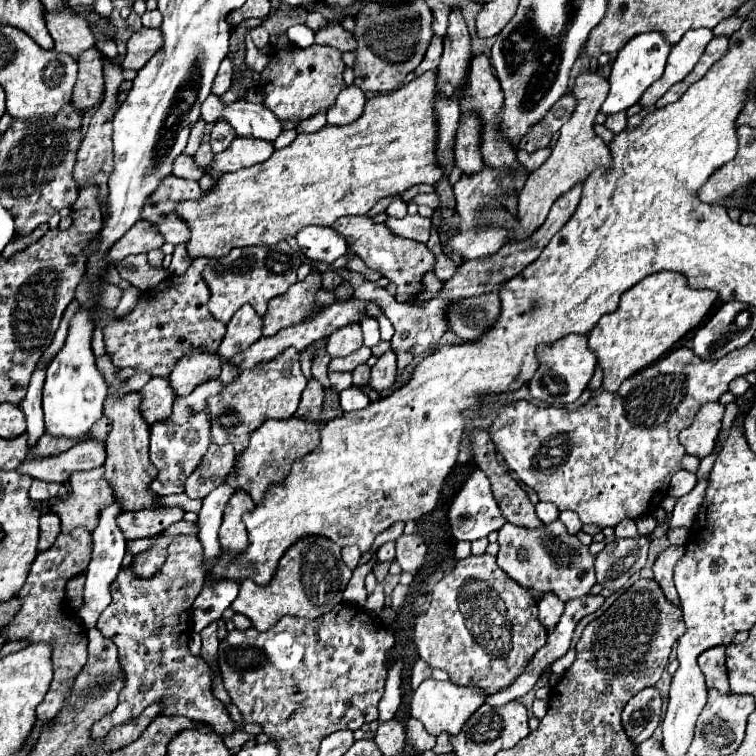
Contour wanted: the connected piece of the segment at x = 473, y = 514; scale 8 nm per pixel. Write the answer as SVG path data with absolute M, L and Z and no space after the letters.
M475 469L467 481L463 483L463 487L459 489L459 493L455 495L451 507L449 507L449 525L451 525L451 533L457 541L475 541L481 537L487 537L491 531L499 531L507 521L503 521L501 509L497 505L497 501L493 499L491 493L491 485L489 479L485 477L483 471Z

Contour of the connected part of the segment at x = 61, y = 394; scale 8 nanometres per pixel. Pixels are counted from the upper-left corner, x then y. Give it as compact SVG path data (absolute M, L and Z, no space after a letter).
M79 307L75 317L69 325L69 335L65 339L65 345L55 355L47 369L47 379L43 387L43 413L45 413L45 431L53 437L67 437L67 439L81 439L89 433L95 421L103 417L103 399L107 395L107 385L103 381L103 375L95 367L95 355L91 351L91 333L93 333L93 321L89 319L89 311Z

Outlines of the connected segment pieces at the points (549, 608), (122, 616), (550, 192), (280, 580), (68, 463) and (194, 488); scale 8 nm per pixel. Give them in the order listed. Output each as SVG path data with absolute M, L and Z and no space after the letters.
M545 593L539 599L537 607L539 607L539 619L551 631L557 625L559 617L563 615L563 601L559 601L559 597L555 597L553 593Z
M179 535L171 539L171 545L167 547L167 559L163 563L163 567L159 569L159 573L155 573L155 577L149 579L139 579L133 573L133 565L123 567L117 575L117 579L111 583L111 595L113 601L111 605L105 609L105 613L99 617L97 621L97 629L109 637L117 647L119 647L119 663L121 663L121 671L125 675L125 687L119 693L119 703L117 707L107 713L103 719L95 721L95 725L91 727L91 739L93 741L101 741L109 729L113 729L115 725L123 725L125 721L137 717L145 707L159 703L163 707L163 715L183 715L189 717L193 721L203 721L213 725L213 729L219 735L229 735L233 733L233 721L229 719L225 705L213 697L211 693L211 667L201 659L201 657L193 657L189 653L187 641L191 635L191 623L189 623L189 613L191 613L191 605L203 585L203 547L199 545L199 539L195 535Z
M585 71L577 77L573 95L577 97L579 103L571 115L571 119L561 127L561 137L555 143L551 157L547 159L545 165L541 165L537 171L533 171L529 175L529 179L523 187L523 193L519 193L519 227L513 231L515 239L525 239L535 229L539 229L543 225L553 201L557 201L563 193L571 191L577 183L585 183L587 177L595 169L611 167L611 151L601 141L601 137L597 137L593 131L595 115L599 113L605 97L607 97L607 91L609 91L609 83L603 77L599 77L597 73Z
M307 535L287 549L287 555L281 557L277 573L269 585L261 587L251 579L241 581L239 595L231 603L231 609L249 617L257 631L271 629L271 625L275 625L283 615L317 619L341 603L351 573L353 571L341 561L341 549L333 541L319 535Z
M85 439L73 445L69 451L55 457L45 457L45 459L27 457L17 471L41 481L65 483L67 477L75 471L103 467L105 457L107 457L105 443L97 439Z
M211 445L203 455L199 467L185 483L185 493L191 499L203 499L215 485L223 483L225 475L231 471L235 463L235 449L231 445Z

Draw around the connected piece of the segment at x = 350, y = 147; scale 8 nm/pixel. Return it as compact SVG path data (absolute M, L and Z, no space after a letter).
M423 73L421 77L415 77L411 83L399 87L397 91L391 91L389 95L375 95L371 99L367 99L365 103L365 111L363 115L343 127L337 125L325 125L323 129L315 131L315 133L301 133L295 137L295 141L279 151L275 151L267 161L257 163L253 167L247 169L239 169L233 173L223 173L215 185L203 193L199 197L199 201L181 201L179 207L175 207L175 213L179 213L179 217L183 217L183 221L187 221L187 225L191 227L191 237L185 243L187 245L187 257L189 259L197 259L197 257L207 257L207 259L215 259L215 257L225 257L233 247L253 247L253 245L275 245L287 237L295 237L303 227L307 225L333 225L339 217L345 215L367 215L367 211L383 197L387 195L395 195L395 193L403 193L413 185L419 183L429 183L435 185L441 177L443 171L439 167L435 167L435 117L433 117L433 103L435 103L435 93L437 93L437 73Z

